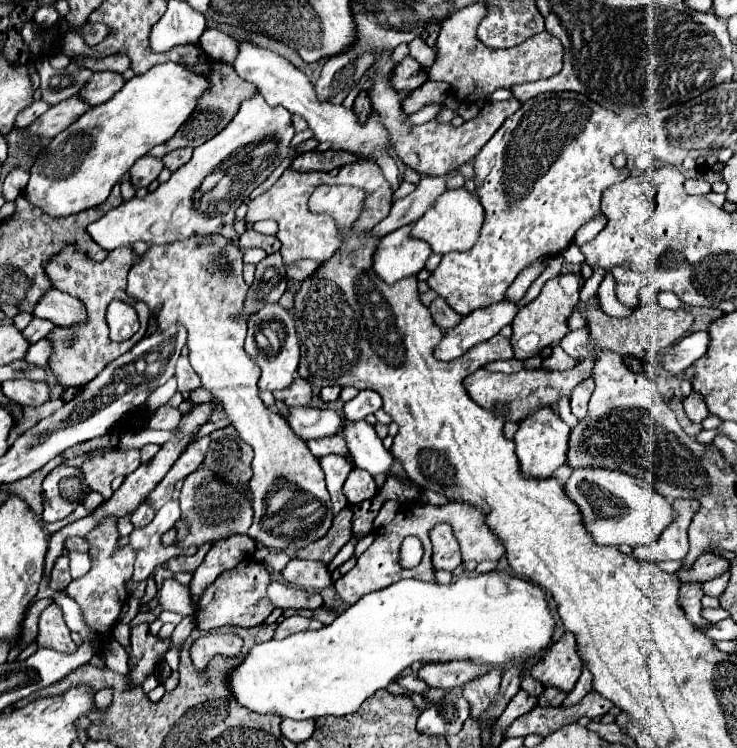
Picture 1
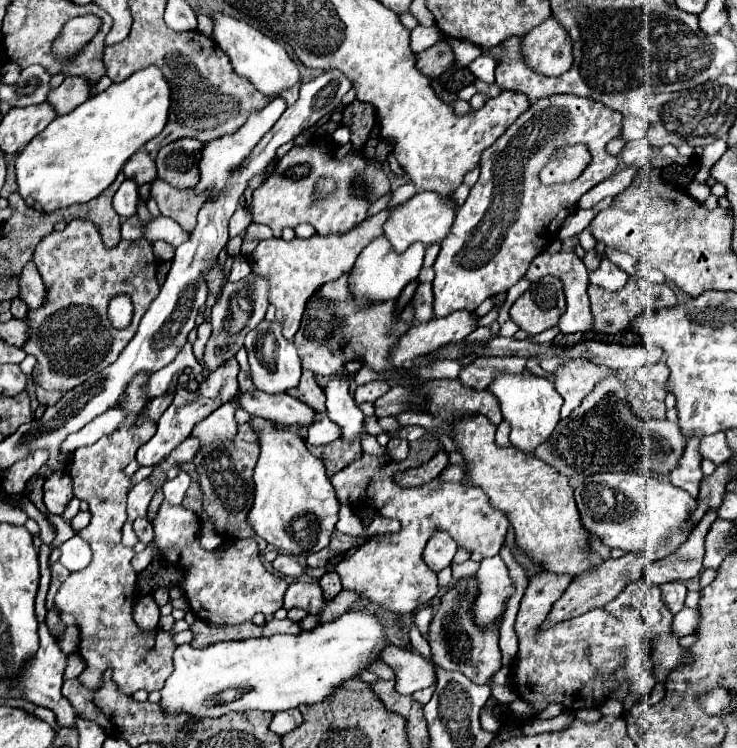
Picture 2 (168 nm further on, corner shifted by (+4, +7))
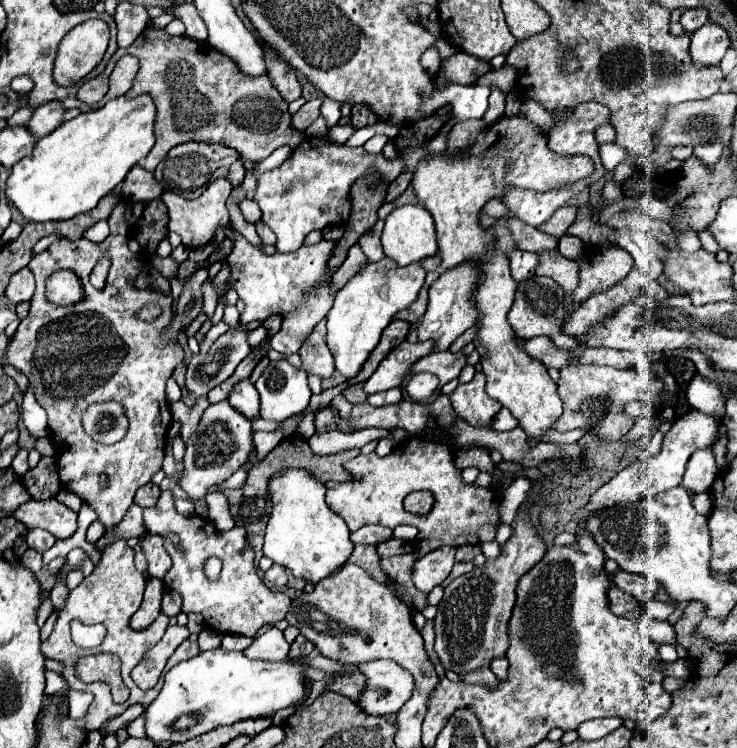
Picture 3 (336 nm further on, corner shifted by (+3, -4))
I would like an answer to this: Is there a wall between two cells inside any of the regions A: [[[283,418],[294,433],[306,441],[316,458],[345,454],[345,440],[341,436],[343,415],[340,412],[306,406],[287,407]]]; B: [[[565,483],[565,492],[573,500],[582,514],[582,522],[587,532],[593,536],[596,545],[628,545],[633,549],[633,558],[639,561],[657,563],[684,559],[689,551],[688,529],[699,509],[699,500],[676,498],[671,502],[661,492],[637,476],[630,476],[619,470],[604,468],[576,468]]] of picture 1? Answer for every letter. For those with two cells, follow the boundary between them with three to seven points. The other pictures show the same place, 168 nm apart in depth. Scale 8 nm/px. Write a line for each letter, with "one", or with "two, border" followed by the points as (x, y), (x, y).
A: two, border (340, 435), (326, 435), (306, 441)
B: two, border (671, 502), (677, 512), (676, 517), (655, 541), (633, 549)

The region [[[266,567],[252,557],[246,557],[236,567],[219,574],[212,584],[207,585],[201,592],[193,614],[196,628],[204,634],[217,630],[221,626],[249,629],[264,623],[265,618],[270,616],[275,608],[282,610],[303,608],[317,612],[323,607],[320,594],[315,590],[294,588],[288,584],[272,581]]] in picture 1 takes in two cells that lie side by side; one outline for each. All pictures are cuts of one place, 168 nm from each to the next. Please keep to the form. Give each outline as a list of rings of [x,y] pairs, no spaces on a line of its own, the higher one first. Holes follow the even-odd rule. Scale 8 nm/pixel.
[[[246,557],[236,567],[219,574],[212,584],[207,585],[201,592],[193,614],[196,628],[205,634],[221,626],[249,629],[264,623],[265,618],[275,609],[267,594],[267,589],[273,581],[266,567],[252,557]]]
[[[273,581],[267,589],[268,597],[275,608],[292,610],[312,610],[317,612],[321,609],[322,600],[315,590],[294,588],[288,584]]]

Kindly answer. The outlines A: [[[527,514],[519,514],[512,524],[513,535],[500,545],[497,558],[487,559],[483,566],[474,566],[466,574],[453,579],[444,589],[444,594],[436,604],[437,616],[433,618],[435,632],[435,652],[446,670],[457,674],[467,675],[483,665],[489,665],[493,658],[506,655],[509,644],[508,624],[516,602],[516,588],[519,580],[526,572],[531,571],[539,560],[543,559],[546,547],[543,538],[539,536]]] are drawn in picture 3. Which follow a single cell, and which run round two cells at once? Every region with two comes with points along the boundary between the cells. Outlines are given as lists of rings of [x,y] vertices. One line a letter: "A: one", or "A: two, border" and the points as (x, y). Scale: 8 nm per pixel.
A: one

